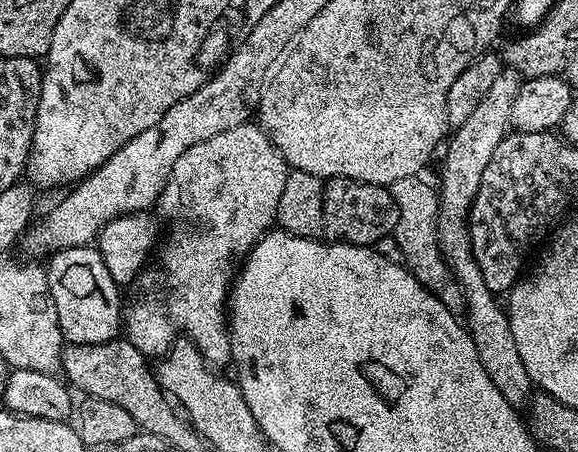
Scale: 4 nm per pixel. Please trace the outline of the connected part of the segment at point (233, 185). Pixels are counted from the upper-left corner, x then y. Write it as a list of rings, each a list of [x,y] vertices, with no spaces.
[[[257,123],[232,127],[232,131],[220,131],[220,135],[212,135],[212,139],[204,139],[204,143],[196,143],[196,147],[188,147],[188,151],[184,151],[184,155],[180,155],[180,159],[176,159],[176,167],[172,167],[172,175],[168,175],[168,183],[164,183],[162,193],[156,202],[156,209],[159,209],[164,216],[170,217],[170,234],[167,235],[166,242],[164,242],[164,237],[160,248],[157,250],[156,257],[159,257],[159,261],[156,262],[157,260],[155,260],[153,263],[147,264],[146,268],[134,278],[128,289],[130,298],[127,296],[124,301],[124,312],[122,314],[124,337],[125,340],[132,343],[132,347],[136,347],[148,359],[158,359],[169,353],[170,346],[183,337],[189,339],[201,351],[202,358],[205,359],[207,365],[222,367],[218,365],[229,366],[231,364],[232,343],[230,342],[230,322],[228,320],[228,298],[232,282],[236,276],[236,266],[249,253],[250,248],[264,234],[269,233],[275,224],[287,172],[288,166],[285,159],[280,155],[278,148],[270,142],[270,136],[267,135],[266,130]]]

